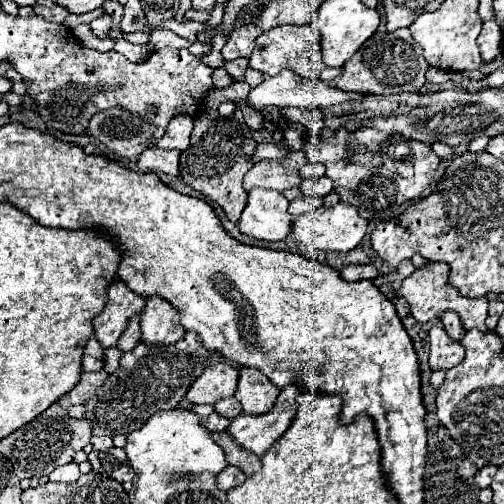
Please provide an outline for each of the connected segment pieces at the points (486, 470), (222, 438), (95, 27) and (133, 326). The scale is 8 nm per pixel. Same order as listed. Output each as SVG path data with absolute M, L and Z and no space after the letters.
M486 465L476 473L476 483L478 483L478 487L480 489L484 489L484 487L490 487L490 483L492 483L492 477L494 477L494 473L497 473L498 467L494 465Z
M228 429L224 431L210 431L210 437L224 449L226 453L226 461L228 465L234 465L238 467L240 471L244 471L248 477L254 475L258 469L260 469L260 457L242 449L230 435L228 435Z
M102 15L102 17L98 17L98 19L94 19L90 25L90 31L96 35L96 37L108 37L108 31L112 29L110 27L110 15Z
M134 315L130 321L128 321L128 329L126 333L120 337L118 341L118 349L120 351L132 351L134 345L140 343L140 315Z

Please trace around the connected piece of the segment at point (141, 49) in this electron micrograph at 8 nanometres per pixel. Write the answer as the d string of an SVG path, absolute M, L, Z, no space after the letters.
M118 39L116 41L116 51L122 53L132 63L140 63L140 61L144 61L144 59L150 57L152 47L150 45L132 45L126 39Z

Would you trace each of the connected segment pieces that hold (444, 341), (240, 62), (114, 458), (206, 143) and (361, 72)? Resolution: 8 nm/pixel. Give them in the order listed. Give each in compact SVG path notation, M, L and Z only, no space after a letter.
M438 319L432 323L430 329L430 355L428 355L428 365L432 371L448 371L456 367L464 359L464 347L450 339L444 331Z
M238 58L236 60L226 62L224 65L224 68L236 81L244 80L244 75L247 67L247 58Z
M112 447L110 451L92 451L88 453L88 461L92 463L92 471L108 475L120 483L132 481L134 477L134 471L128 465L128 457L124 449Z
M198 113L198 116L194 117L190 145L180 155L180 177L192 189L218 203L228 215L228 219L236 223L248 201L248 193L242 187L242 179L254 167L252 155L256 151L256 145L258 143L254 141L252 133L244 131L234 117L212 119L208 113Z
M398 29L394 33L374 33L354 59L344 63L344 71L338 79L334 79L334 87L342 91L356 91L356 93L374 93L374 95L390 95L390 93L404 93L404 91L422 91L426 79L424 73L428 71L428 63L422 55L422 47L412 39L410 29Z

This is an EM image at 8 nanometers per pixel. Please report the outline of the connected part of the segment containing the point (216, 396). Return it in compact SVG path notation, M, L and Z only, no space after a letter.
M228 363L208 365L204 373L192 383L186 399L190 403L206 403L214 405L220 399L232 397L236 393L238 383L238 369Z

